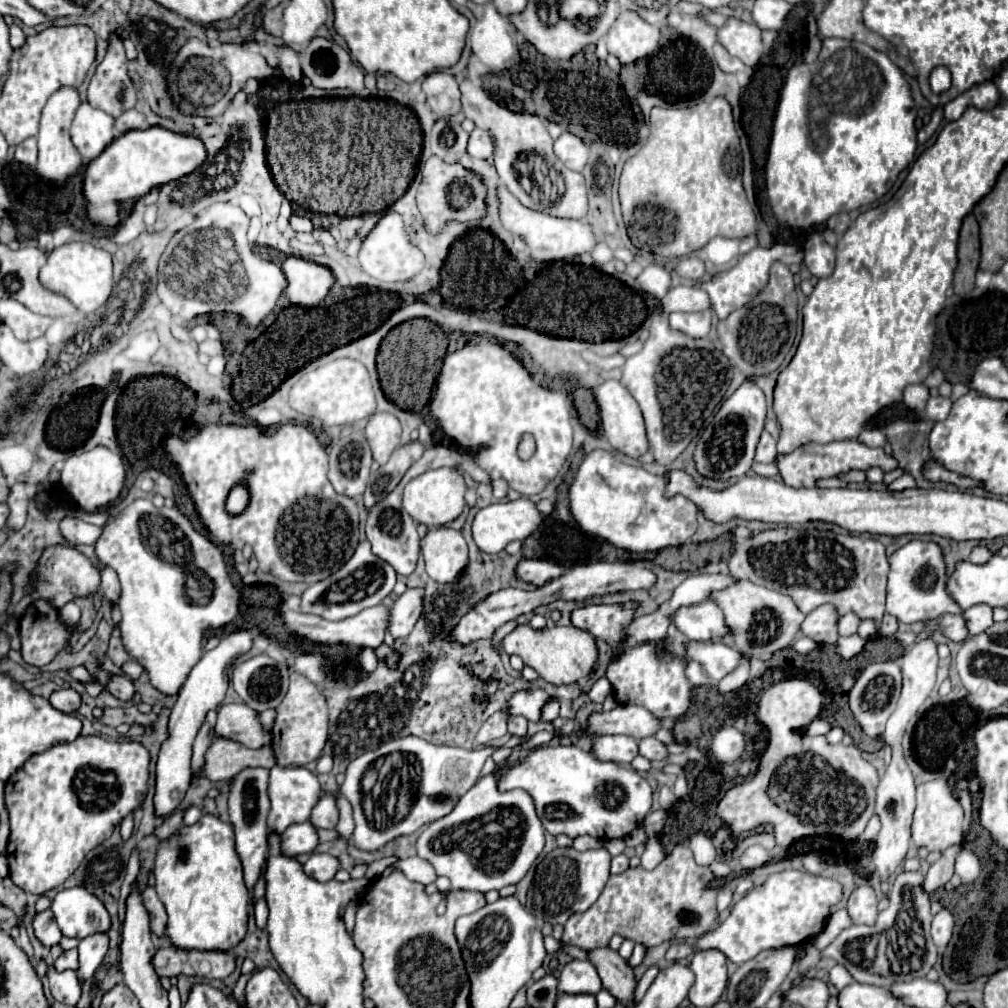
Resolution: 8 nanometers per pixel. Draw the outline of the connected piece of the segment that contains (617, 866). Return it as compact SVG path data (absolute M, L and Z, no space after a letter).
M619 854L619 856L611 858L611 874L621 874L627 868L629 868L629 858L625 854Z

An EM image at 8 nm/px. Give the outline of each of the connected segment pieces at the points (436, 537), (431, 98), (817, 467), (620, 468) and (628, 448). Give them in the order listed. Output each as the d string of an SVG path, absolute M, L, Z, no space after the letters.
M439 526L431 528L421 540L427 574L441 584L455 584L463 576L469 556L467 542L459 530Z
M433 72L423 80L427 104L439 118L451 118L461 110L461 92L457 80L449 72Z
M841 440L841 442L829 442L829 444L807 442L805 446L795 448L795 452L781 456L777 460L777 466L787 486L815 486L815 480L831 478L847 470L867 470L873 466L879 466L883 472L891 472L897 468L897 460L893 456L887 456L883 448L869 448L857 440Z
M593 450L569 484L569 508L585 532L605 538L613 546L629 552L657 552L689 542L697 530L697 506L681 494L667 498L665 488L667 476L649 474L615 460L605 450Z
M607 380L593 390L593 396L595 396L597 406L599 406L601 426L603 426L603 434L607 438L607 442L615 450L623 452L625 456L631 456L631 458L643 456L649 450L649 442L647 442L647 436L645 436L643 414L639 410L639 404L629 394L629 390L619 380Z

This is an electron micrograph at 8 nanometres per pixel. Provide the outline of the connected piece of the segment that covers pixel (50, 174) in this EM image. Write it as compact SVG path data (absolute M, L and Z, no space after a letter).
M61 88L57 90L49 102L43 108L41 114L41 124L39 124L39 134L37 134L37 144L39 144L39 158L37 158L37 174L45 180L51 182L65 182L71 178L79 166L81 166L81 154L77 148L73 148L71 136L69 136L69 126L79 108L79 94L75 88Z

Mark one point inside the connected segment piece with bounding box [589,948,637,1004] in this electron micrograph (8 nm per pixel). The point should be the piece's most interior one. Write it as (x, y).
(617, 976)

